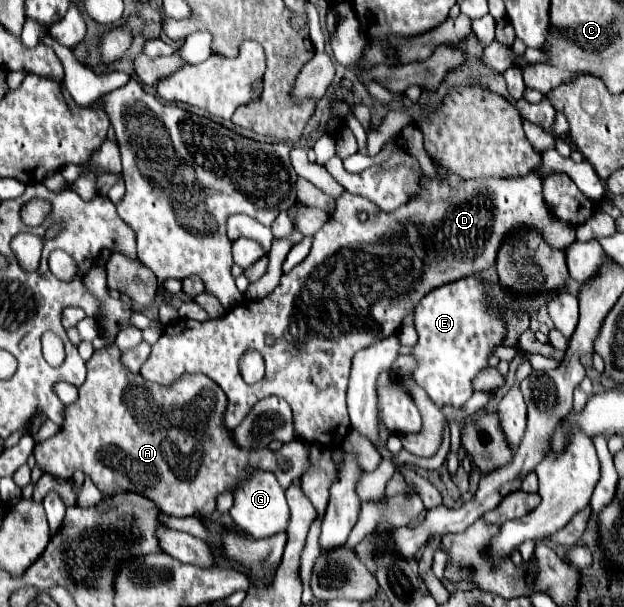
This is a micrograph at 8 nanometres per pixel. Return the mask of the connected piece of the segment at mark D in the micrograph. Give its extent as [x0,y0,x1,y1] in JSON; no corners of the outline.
[141,147,605,449]

